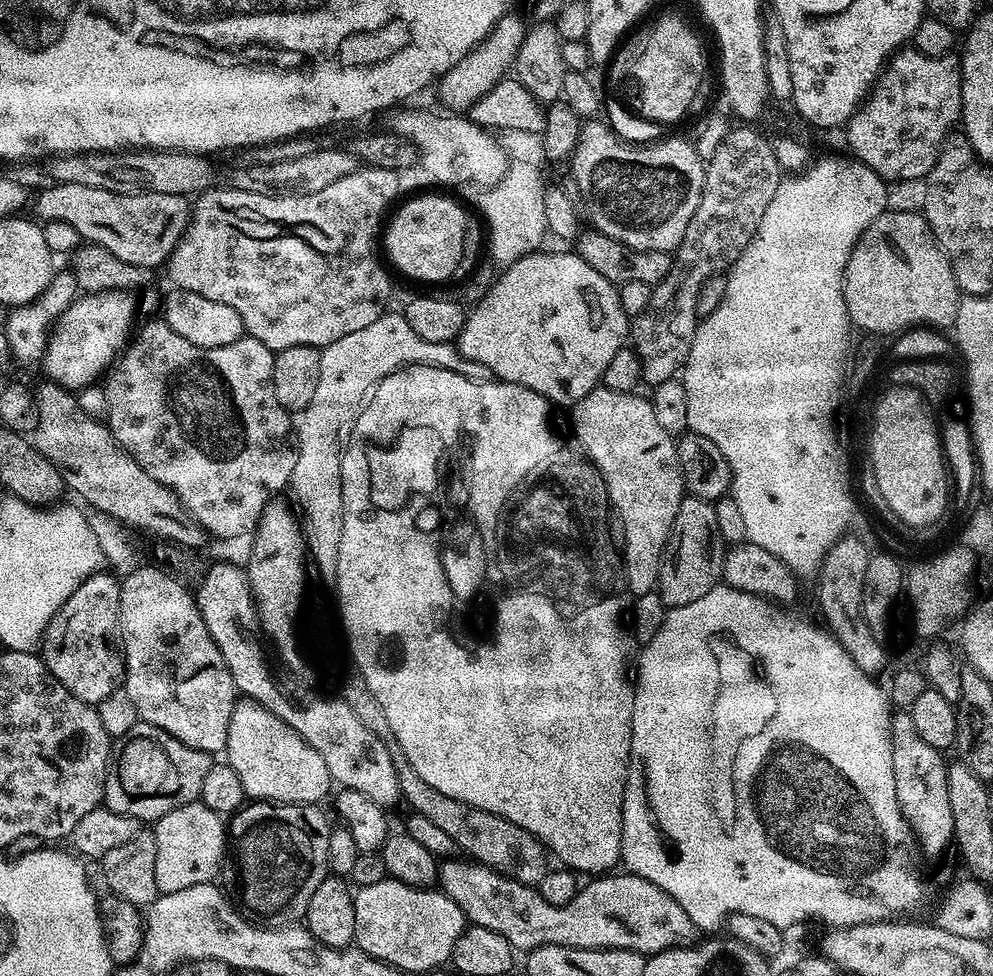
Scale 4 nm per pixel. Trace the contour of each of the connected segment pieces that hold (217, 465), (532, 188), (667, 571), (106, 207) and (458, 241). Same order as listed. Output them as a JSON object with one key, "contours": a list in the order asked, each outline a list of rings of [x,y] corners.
{"contours":[[[[156,318],[149,322],[148,326],[139,334],[136,339],[127,347],[127,350],[119,357],[115,366],[107,373],[102,387],[109,402],[109,414],[106,419],[109,430],[114,438],[129,454],[162,486],[166,486],[180,500],[184,511],[204,529],[209,537],[217,536],[220,540],[236,540],[239,536],[247,537],[255,533],[256,524],[262,518],[264,507],[270,502],[268,492],[280,494],[280,491],[287,489],[292,482],[294,474],[294,462],[296,461],[296,445],[294,443],[294,420],[288,411],[274,398],[274,354],[258,338],[250,335],[243,335],[238,342],[230,342],[230,346],[218,346],[217,348],[203,348],[194,346],[194,342],[186,342],[182,334],[174,334],[170,326],[162,318]]],[[[509,163],[504,177],[491,185],[480,200],[480,212],[486,225],[486,252],[499,266],[507,266],[523,260],[537,251],[546,237],[546,209],[542,203],[546,181],[541,169],[534,165]]],[[[685,495],[674,518],[672,533],[668,535],[668,544],[664,547],[660,573],[656,579],[656,588],[665,609],[686,606],[702,598],[702,594],[710,594],[710,590],[721,583],[725,551],[726,541],[720,533],[718,518],[714,518],[713,501]]],[[[52,184],[41,194],[37,202],[35,199],[34,208],[35,204],[37,212],[35,215],[39,217],[41,221],[53,220],[54,222],[66,222],[69,226],[74,226],[74,230],[78,230],[81,241],[97,244],[106,250],[110,250],[110,254],[115,254],[118,258],[122,258],[122,262],[134,262],[134,266],[146,266],[153,270],[159,269],[159,264],[161,267],[161,265],[167,261],[168,257],[171,256],[173,250],[176,249],[176,244],[186,230],[190,215],[189,201],[178,194],[154,194],[153,192],[143,192],[142,194],[110,194],[110,190],[94,190],[94,186],[78,186],[77,184]]],[[[416,196],[398,208],[391,213],[392,221],[390,216],[382,232],[382,248],[392,259],[391,267],[405,272],[412,280],[429,280],[432,284],[439,280],[451,281],[462,258],[469,213],[464,213],[463,206],[448,196]]]]}

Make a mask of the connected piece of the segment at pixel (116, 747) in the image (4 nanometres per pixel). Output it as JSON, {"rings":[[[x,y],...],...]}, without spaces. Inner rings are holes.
{"rings":[[[136,723],[111,745],[108,777],[104,783],[103,807],[114,810],[114,814],[126,814],[130,818],[138,818],[141,822],[161,820],[166,814],[170,814],[170,810],[199,801],[202,781],[205,780],[213,762],[213,753],[194,750],[194,746],[178,742],[178,738],[166,734],[166,730],[153,724]]]}

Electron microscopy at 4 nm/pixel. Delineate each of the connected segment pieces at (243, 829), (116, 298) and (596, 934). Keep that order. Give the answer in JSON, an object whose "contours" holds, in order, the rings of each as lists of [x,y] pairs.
{"contours":[[[[248,802],[231,817],[230,838],[231,841],[233,838],[238,848],[244,904],[253,912],[253,917],[261,916],[264,919],[261,921],[276,926],[303,921],[314,890],[318,890],[318,886],[330,874],[328,851],[332,828],[322,809],[323,807],[314,804]]],[[[131,291],[123,292],[90,292],[72,301],[59,320],[52,326],[48,345],[44,351],[42,369],[49,381],[69,390],[83,390],[95,385],[113,367],[114,361],[125,351],[130,337],[133,335],[132,319],[136,316],[136,300]]],[[[450,858],[439,865],[438,888],[462,910],[469,925],[502,934],[516,950],[553,944],[630,950],[647,958],[671,948],[690,948],[697,943],[697,926],[670,894],[646,878],[612,875],[616,874],[600,874],[589,879],[592,881],[585,888],[583,885],[566,906],[550,906],[533,885],[514,882],[482,864]]]]}

